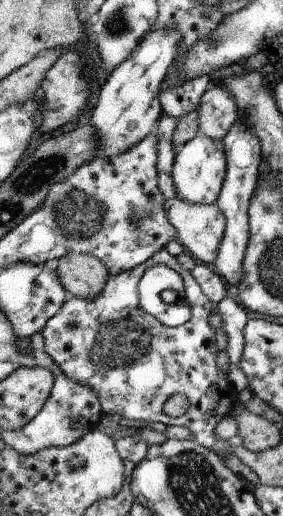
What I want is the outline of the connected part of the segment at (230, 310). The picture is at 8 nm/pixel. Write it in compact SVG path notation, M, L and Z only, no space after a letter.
M224 298L219 304L219 315L225 323L224 331L228 338L227 352L230 363L239 364L245 348L245 325L251 314L232 298Z

